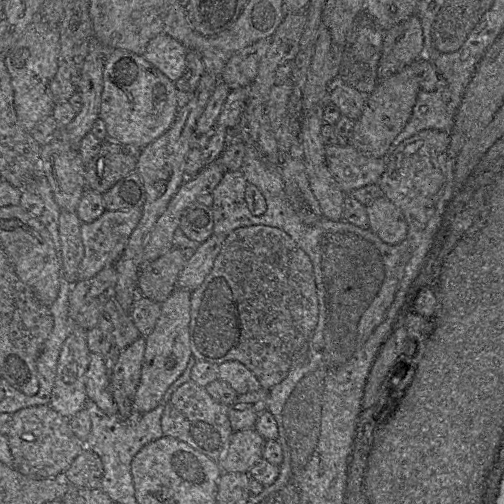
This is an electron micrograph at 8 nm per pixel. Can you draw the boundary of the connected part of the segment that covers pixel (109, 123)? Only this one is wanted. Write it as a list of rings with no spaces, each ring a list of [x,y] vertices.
[[[122,49],[108,51],[99,117],[106,124],[109,140],[140,151],[171,128],[177,112],[177,89],[174,82],[141,55]]]

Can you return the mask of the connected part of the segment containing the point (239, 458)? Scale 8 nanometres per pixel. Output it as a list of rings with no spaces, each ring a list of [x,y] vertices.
[[[255,429],[233,432],[217,461],[223,473],[248,473],[262,458],[264,438]]]

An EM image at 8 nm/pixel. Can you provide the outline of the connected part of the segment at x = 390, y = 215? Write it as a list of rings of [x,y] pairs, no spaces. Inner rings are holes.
[[[381,196],[366,207],[369,228],[383,242],[397,244],[406,236],[407,224],[399,209],[388,198]]]

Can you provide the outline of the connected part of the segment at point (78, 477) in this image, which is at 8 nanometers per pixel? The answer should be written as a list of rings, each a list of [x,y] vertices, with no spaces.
[[[84,445],[70,466],[63,473],[67,482],[81,488],[100,488],[103,465],[100,457]]]

